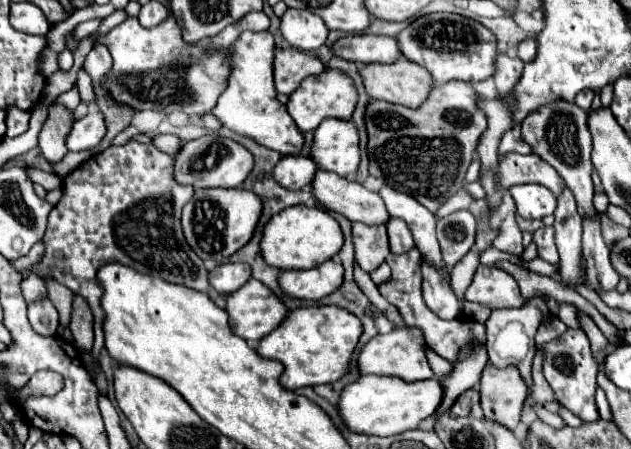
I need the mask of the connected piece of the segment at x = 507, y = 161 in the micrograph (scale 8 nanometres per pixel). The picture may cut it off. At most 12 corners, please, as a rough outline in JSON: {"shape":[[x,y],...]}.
{"shape":[[538,155],[498,161],[498,189],[540,183],[556,197],[562,177]]}

